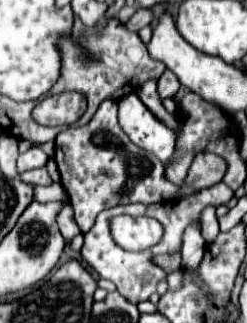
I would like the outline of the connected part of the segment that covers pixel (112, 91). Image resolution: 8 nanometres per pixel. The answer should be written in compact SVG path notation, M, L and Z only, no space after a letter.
M115 18L109 20L105 30L101 32L101 36L97 36L95 30L91 30L89 36L81 40L81 44L75 44L73 38L61 40L61 52L63 52L61 78L47 92L47 96L61 94L61 92L81 92L81 94L85 94L87 110L75 124L87 124L91 120L93 112L97 110L97 106L105 98L113 98L115 94L119 96L125 86L133 84L133 92L135 92L141 84L145 84L151 78L157 80L165 72L165 64L155 62L149 56L147 46L139 40L139 36L135 32L129 32L127 28L123 28L121 22L117 22Z

